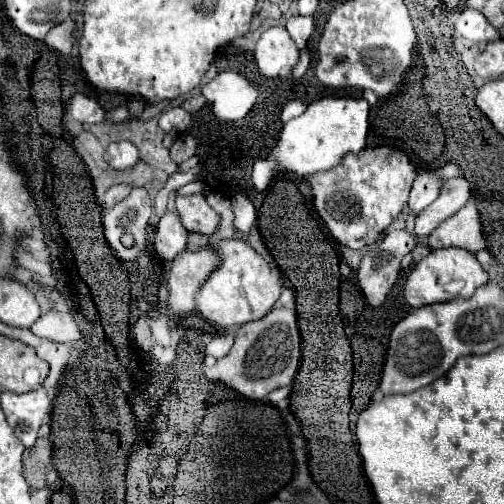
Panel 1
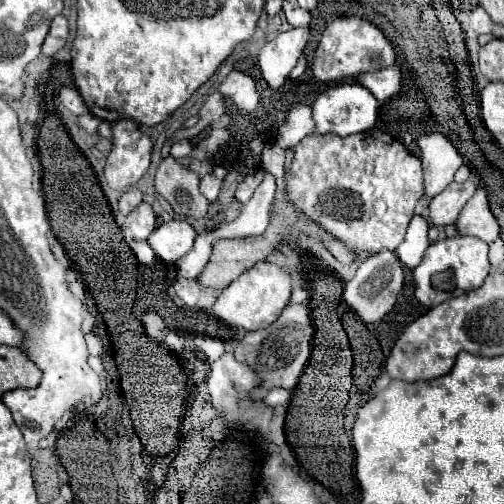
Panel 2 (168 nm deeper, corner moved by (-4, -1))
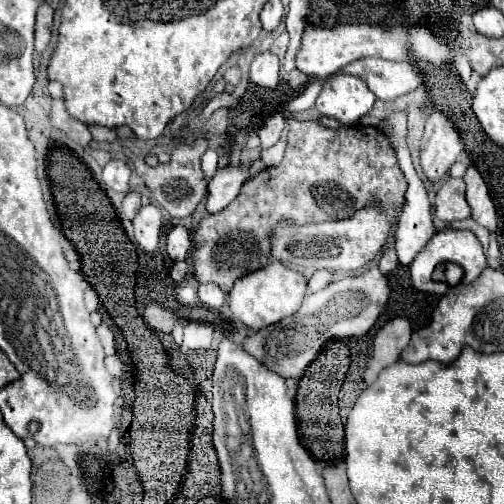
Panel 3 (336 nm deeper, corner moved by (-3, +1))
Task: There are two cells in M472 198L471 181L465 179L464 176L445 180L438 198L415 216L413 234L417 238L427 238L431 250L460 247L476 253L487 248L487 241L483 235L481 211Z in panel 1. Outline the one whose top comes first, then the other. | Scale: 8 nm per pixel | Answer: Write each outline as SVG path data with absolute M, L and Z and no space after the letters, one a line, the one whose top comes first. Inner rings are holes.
M464 176L445 180L438 198L415 216L413 234L417 238L427 238L436 227L455 215L472 198L471 181Z
M473 201L464 204L455 215L446 219L436 227L427 241L431 250L460 247L476 253L487 248L487 241L483 235L481 211Z

